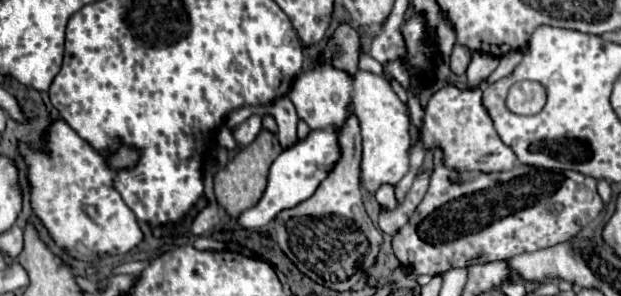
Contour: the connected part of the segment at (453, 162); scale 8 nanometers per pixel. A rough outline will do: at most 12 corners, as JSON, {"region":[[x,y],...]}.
{"region":[[481,88],[437,90],[423,116],[425,150],[447,168],[505,172]]}

